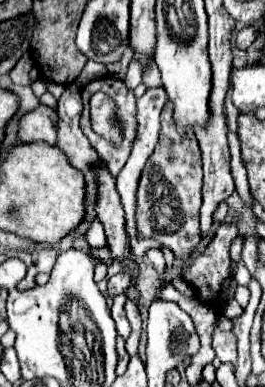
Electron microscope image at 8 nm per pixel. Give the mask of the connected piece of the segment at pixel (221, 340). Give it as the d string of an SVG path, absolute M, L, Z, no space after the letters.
M216 329L214 335L212 335L214 343L214 351L216 351L216 357L222 361L222 363L230 363L236 371L236 363L238 363L238 353L236 353L236 339L228 339L228 333Z

